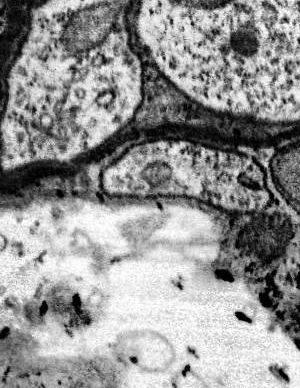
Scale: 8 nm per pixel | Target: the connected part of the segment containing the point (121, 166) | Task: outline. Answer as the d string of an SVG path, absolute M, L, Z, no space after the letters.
M160 138L130 146L122 158L102 172L102 188L110 196L190 196L236 214L262 210L272 200L264 186L264 172L254 158L186 138Z

